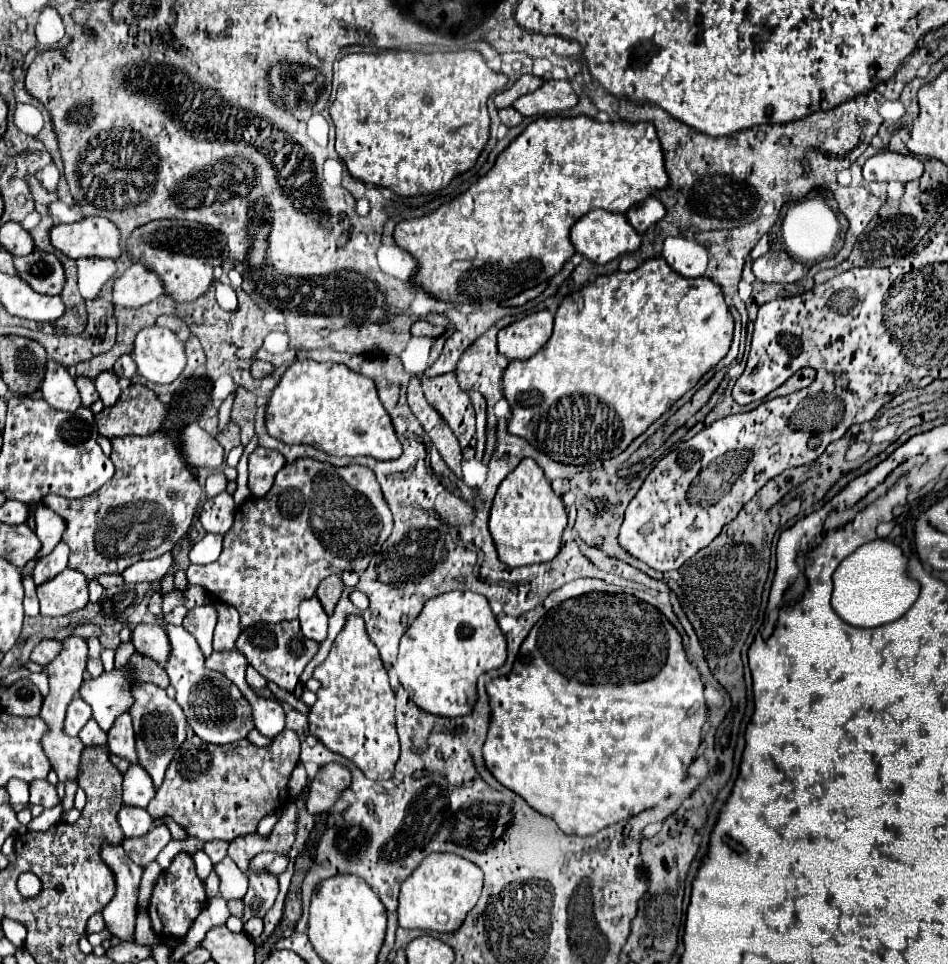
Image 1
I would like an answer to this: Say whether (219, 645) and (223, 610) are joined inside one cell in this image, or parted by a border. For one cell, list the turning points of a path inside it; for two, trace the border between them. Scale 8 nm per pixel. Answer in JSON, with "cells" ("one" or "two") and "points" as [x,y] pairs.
{"cells":"one","points":[[223,628]]}

